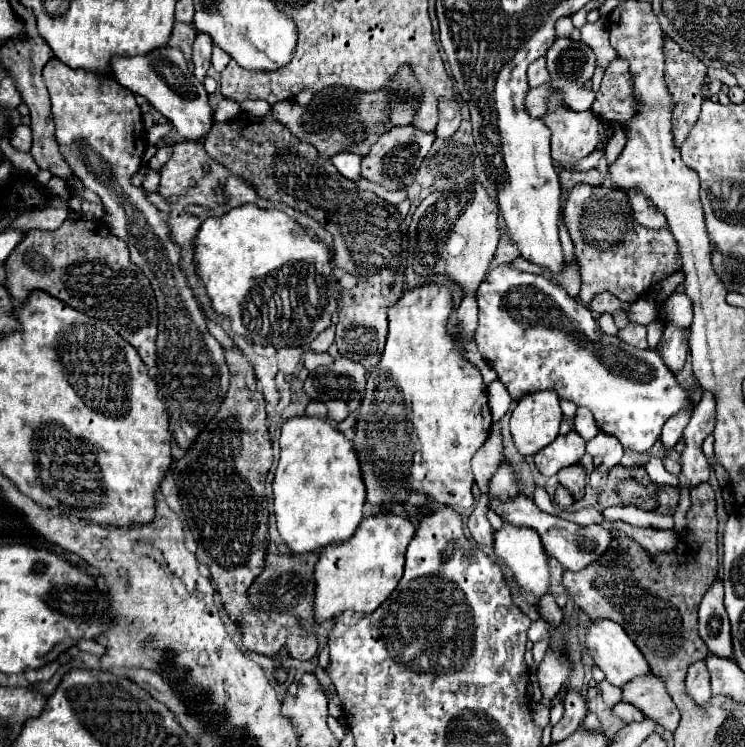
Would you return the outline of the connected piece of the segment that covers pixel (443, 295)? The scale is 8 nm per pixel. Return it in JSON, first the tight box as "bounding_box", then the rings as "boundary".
{"bounding_box":[353,283,493,509],"boundary":[[[439,283],[405,291],[389,309],[385,349],[381,361],[367,375],[363,399],[355,411],[357,423],[353,447],[367,487],[367,507],[391,509],[391,505],[405,505],[405,499],[413,491],[443,505],[457,505],[463,509],[473,505],[471,487],[475,479],[471,473],[471,459],[485,443],[493,421],[481,373],[453,349],[453,337],[445,331],[449,315],[451,295]]]}

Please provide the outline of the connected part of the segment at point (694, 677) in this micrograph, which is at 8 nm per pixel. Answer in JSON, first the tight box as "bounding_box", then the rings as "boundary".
{"bounding_box":[685,661,711,707],"boundary":[[[697,661],[689,667],[687,677],[685,677],[685,689],[687,695],[703,707],[711,699],[711,687],[709,687],[709,673],[705,673],[705,663]]]}

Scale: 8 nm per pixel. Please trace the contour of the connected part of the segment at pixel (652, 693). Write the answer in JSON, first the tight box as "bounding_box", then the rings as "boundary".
{"bounding_box":[621,673,679,731],"boundary":[[[647,673],[641,677],[635,677],[621,687],[623,701],[635,705],[645,717],[657,721],[669,731],[677,729],[679,723],[679,711],[667,693],[667,687],[663,685],[661,677],[655,673]]]}

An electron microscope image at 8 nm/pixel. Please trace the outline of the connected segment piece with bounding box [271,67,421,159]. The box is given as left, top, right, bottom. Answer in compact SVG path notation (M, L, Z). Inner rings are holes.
M409 67L399 69L397 75L375 93L357 93L349 89L327 89L323 95L313 97L309 107L297 105L293 99L279 101L271 105L271 115L283 123L291 135L311 143L319 157L331 159L339 151L347 149L359 155L369 153L373 141L385 129L393 125L409 125L413 119L413 105L417 105L417 97L421 97L421 85L417 85L413 71Z

